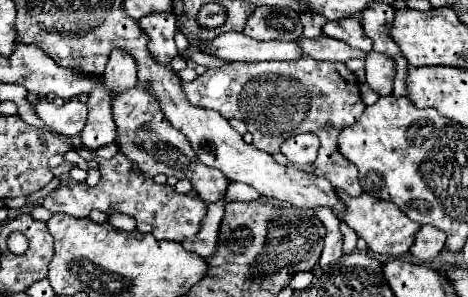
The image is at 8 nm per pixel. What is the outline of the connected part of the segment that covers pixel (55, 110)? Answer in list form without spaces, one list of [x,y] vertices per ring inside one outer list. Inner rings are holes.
[[[39,100],[33,106],[35,114],[43,120],[43,124],[47,128],[51,128],[53,132],[65,134],[65,136],[79,136],[81,128],[85,126],[85,118],[87,118],[87,108],[83,102],[75,102],[69,100],[63,106],[55,106],[53,102],[47,100]]]

